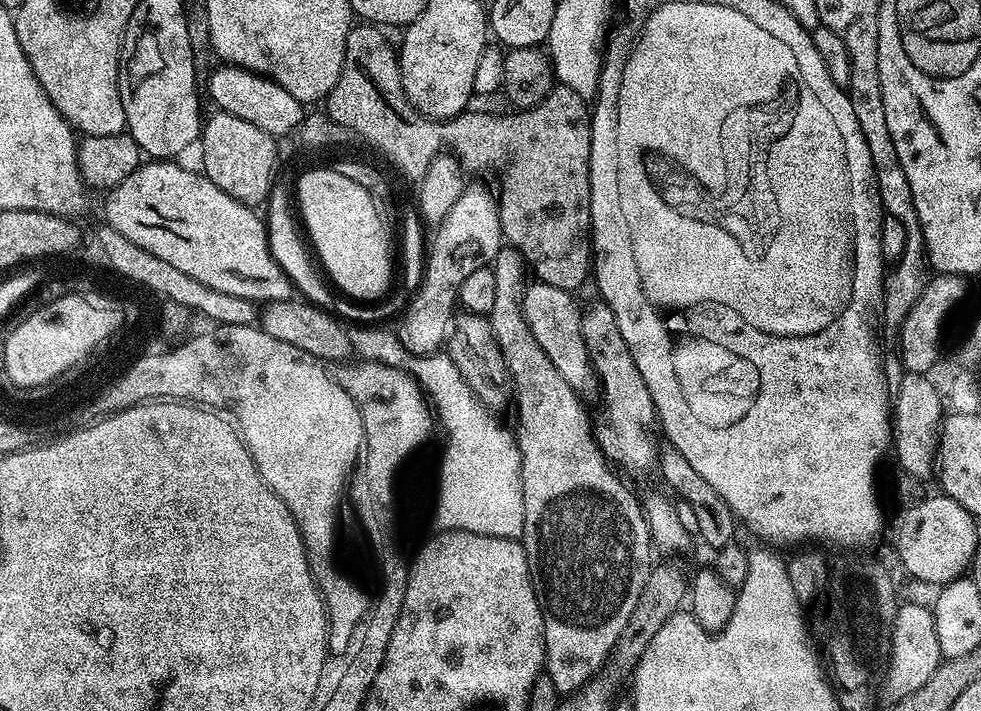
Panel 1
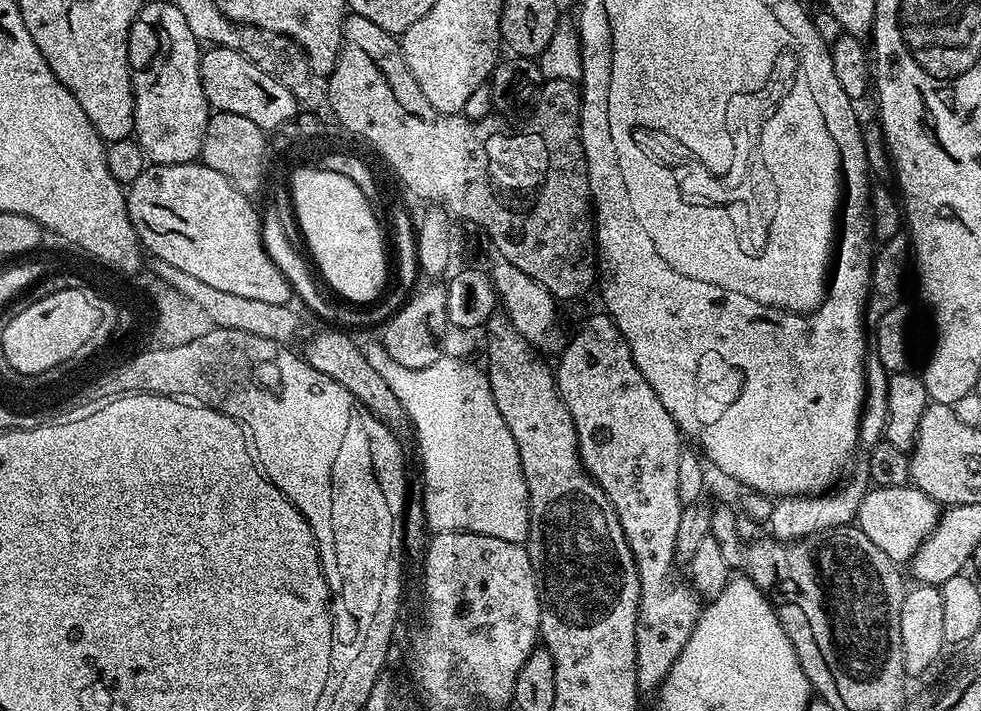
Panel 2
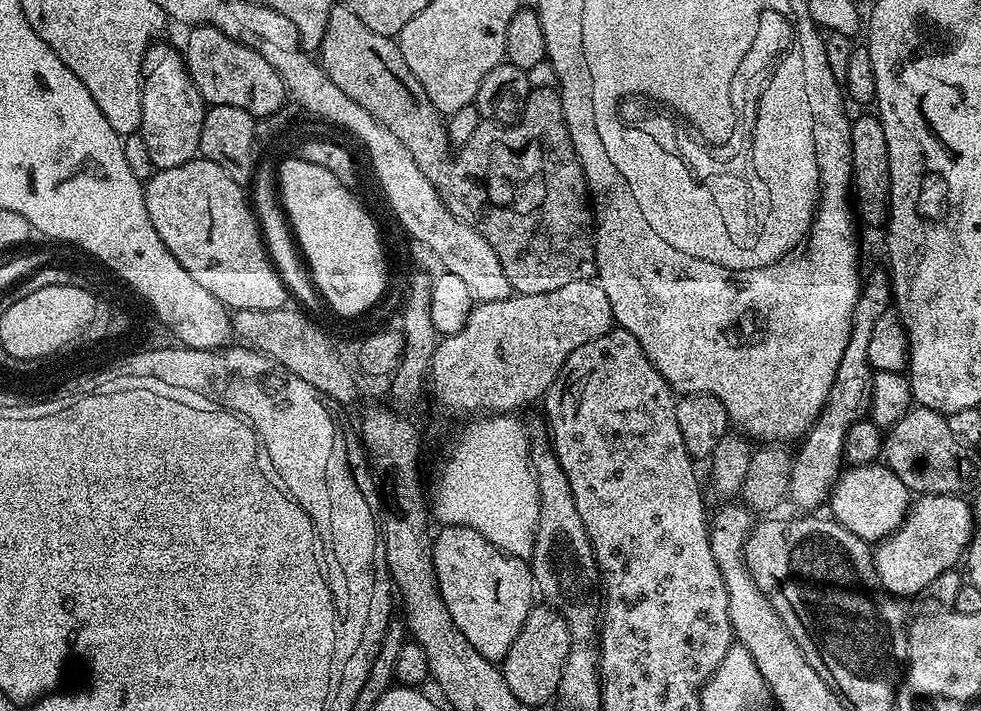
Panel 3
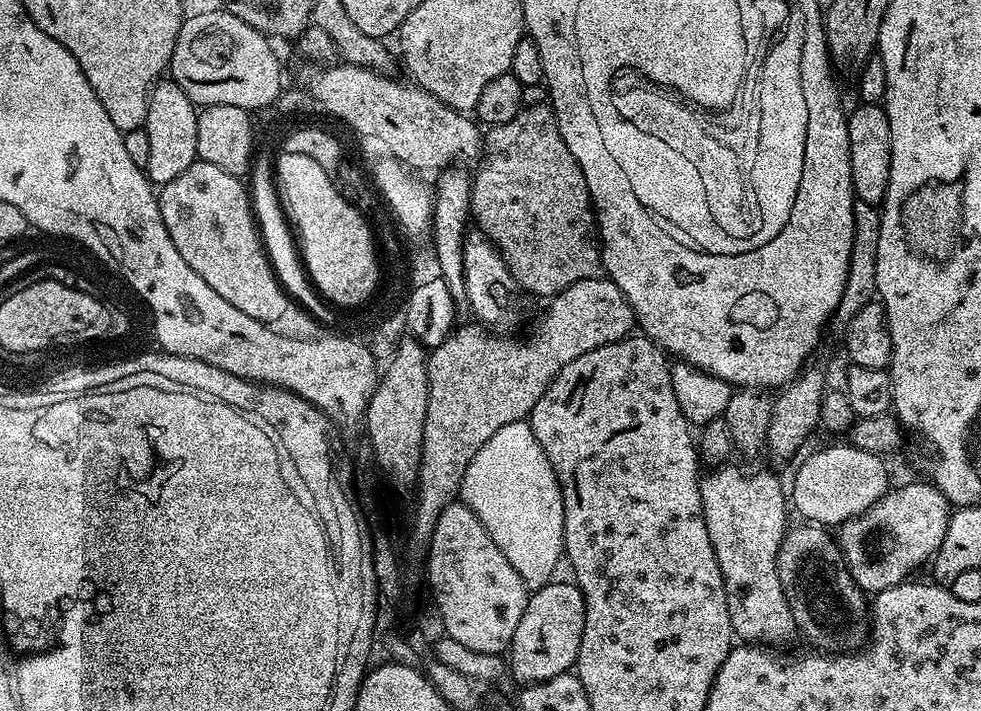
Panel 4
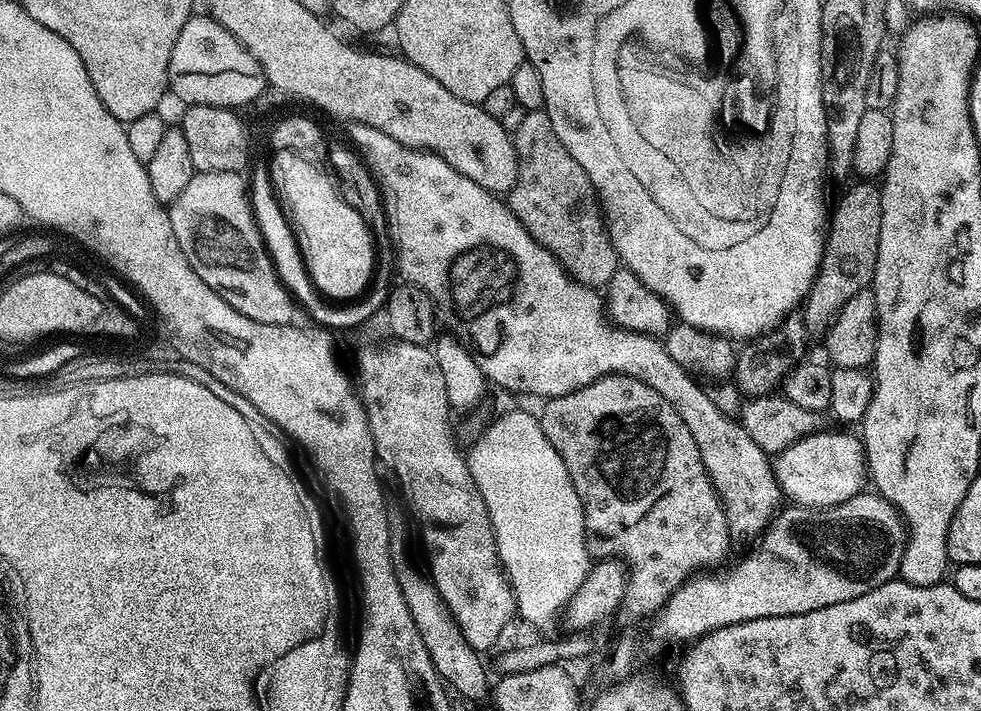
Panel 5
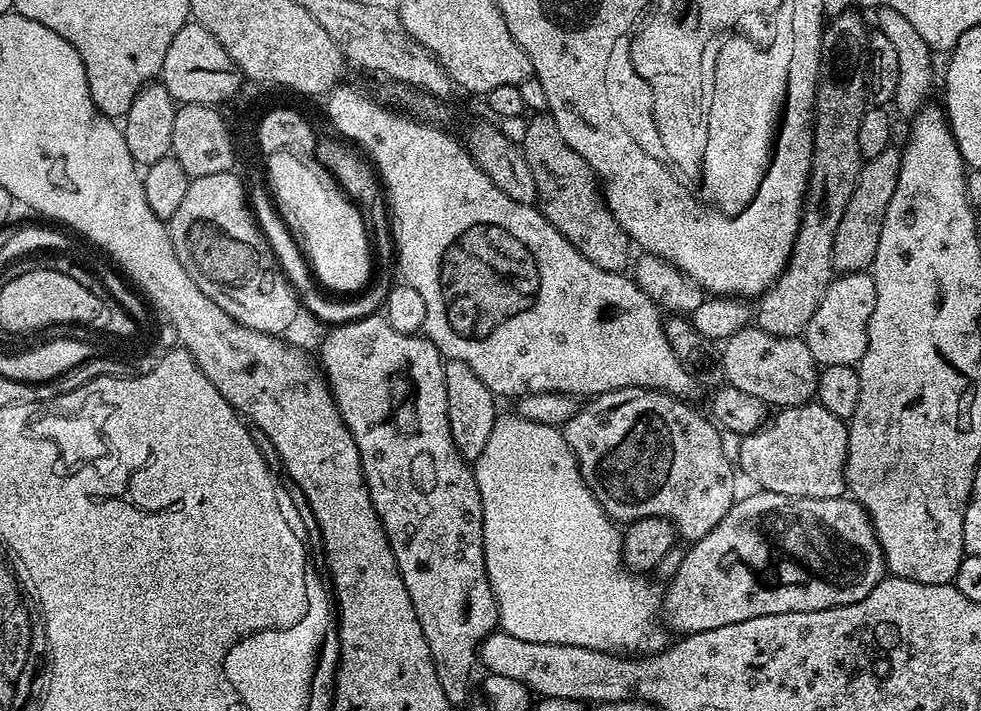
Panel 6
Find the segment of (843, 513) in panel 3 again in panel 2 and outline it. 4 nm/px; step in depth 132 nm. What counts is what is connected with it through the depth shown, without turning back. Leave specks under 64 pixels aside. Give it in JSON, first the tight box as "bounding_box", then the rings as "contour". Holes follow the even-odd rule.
{"bounding_box":[856,486,942,566],"contour":[[[872,486],[869,489],[869,492],[865,491],[861,495],[860,509],[856,511],[858,526],[862,534],[866,534],[866,538],[870,538],[870,542],[874,542],[874,546],[882,550],[882,554],[886,554],[886,558],[890,558],[898,566],[907,565],[924,547],[925,540],[936,528],[942,515],[941,505],[915,486]]]}

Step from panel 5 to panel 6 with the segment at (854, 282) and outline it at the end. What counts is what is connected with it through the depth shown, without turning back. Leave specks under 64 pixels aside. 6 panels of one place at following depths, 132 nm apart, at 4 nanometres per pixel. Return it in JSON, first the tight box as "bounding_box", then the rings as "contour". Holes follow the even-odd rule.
{"bounding_box":[833,146,901,273],"contour":[[[889,146],[878,158],[864,160],[856,179],[854,194],[846,202],[846,214],[838,222],[838,234],[834,234],[833,269],[837,273],[862,272],[871,269],[878,254],[878,238],[882,238],[882,222],[886,222],[886,206],[894,198],[894,186],[898,186],[901,149]]]}

